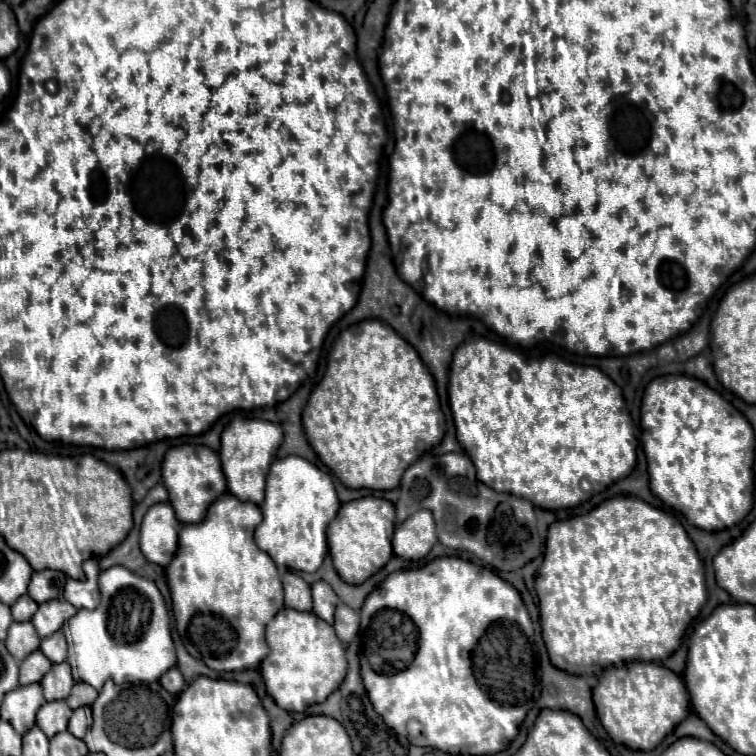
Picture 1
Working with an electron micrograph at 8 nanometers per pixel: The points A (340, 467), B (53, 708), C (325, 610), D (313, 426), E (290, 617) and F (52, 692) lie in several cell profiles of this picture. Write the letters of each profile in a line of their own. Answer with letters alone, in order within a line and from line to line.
A D
B
C
E
F

